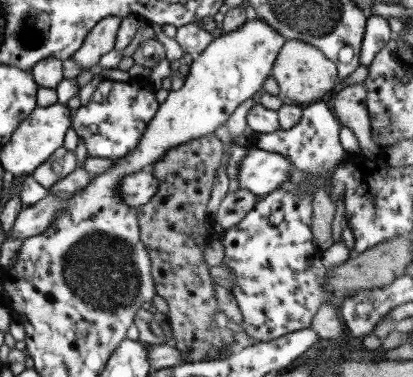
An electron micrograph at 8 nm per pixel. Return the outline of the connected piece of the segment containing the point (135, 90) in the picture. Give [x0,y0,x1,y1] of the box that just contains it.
[72,78,159,159]

